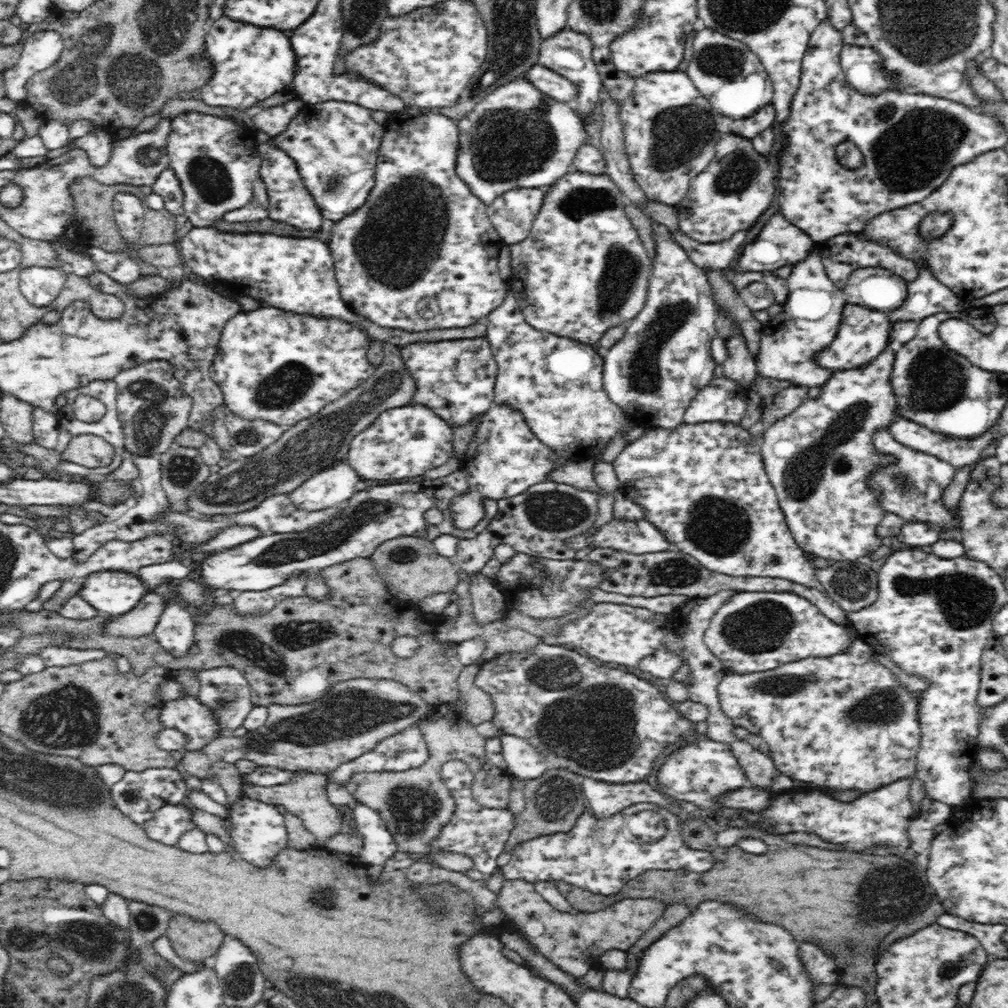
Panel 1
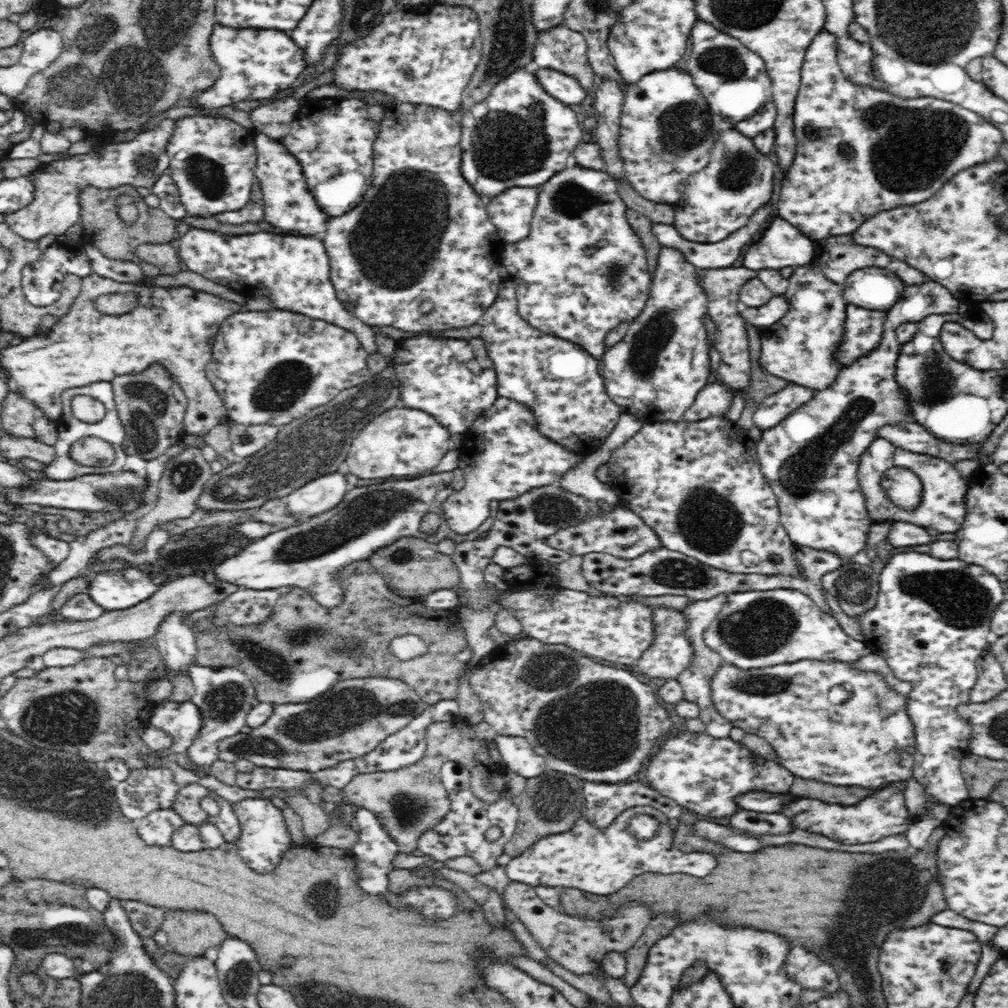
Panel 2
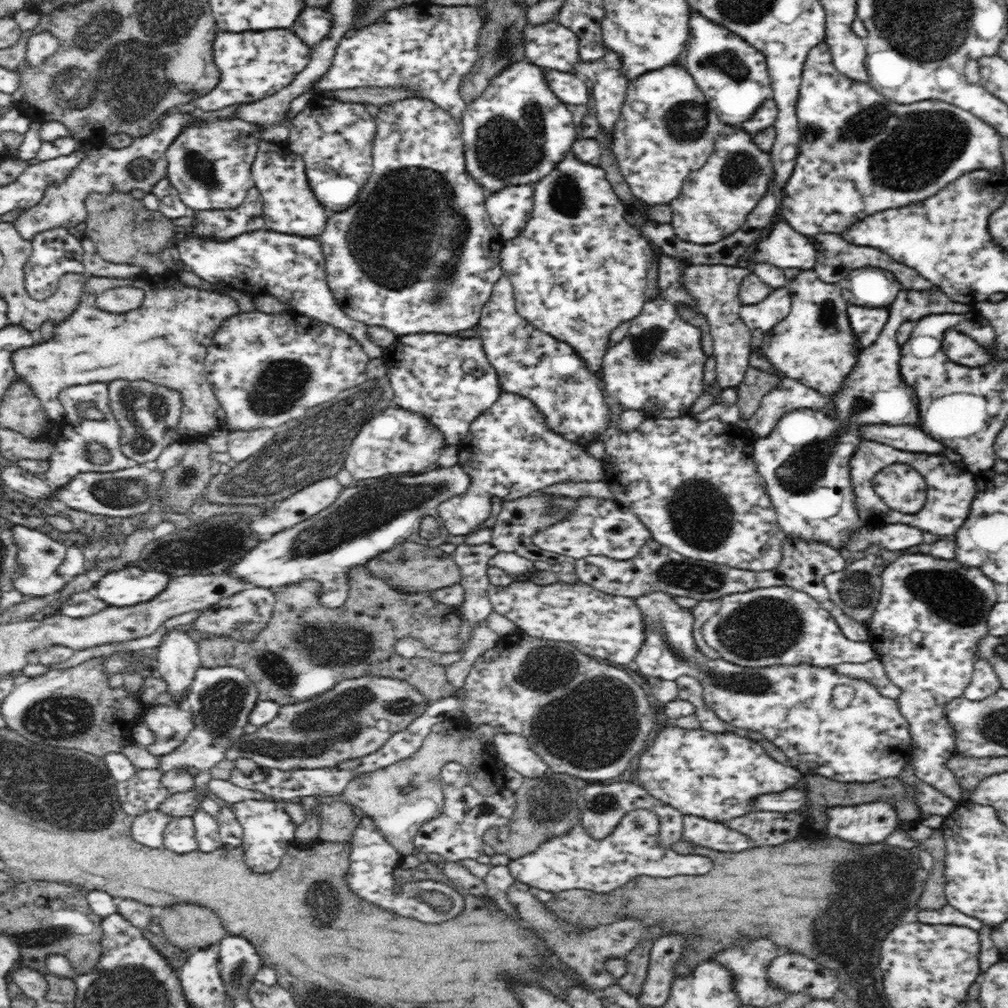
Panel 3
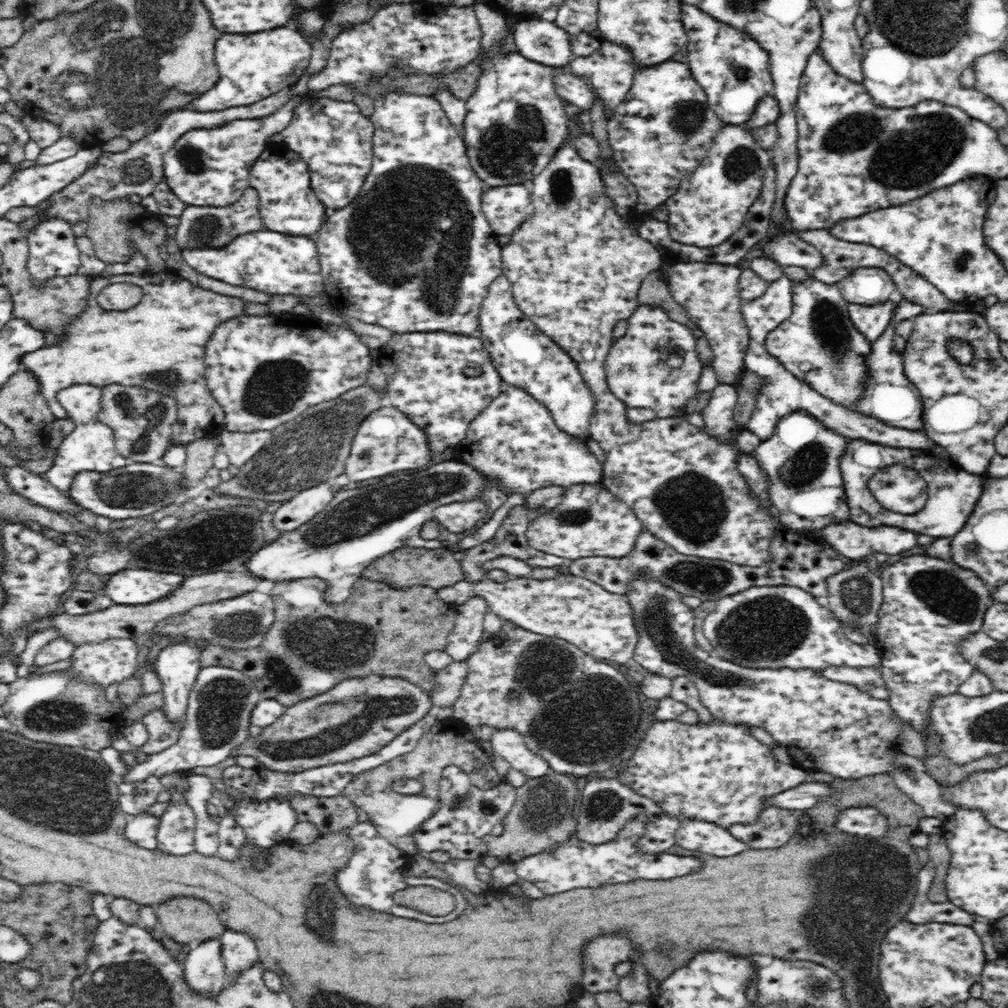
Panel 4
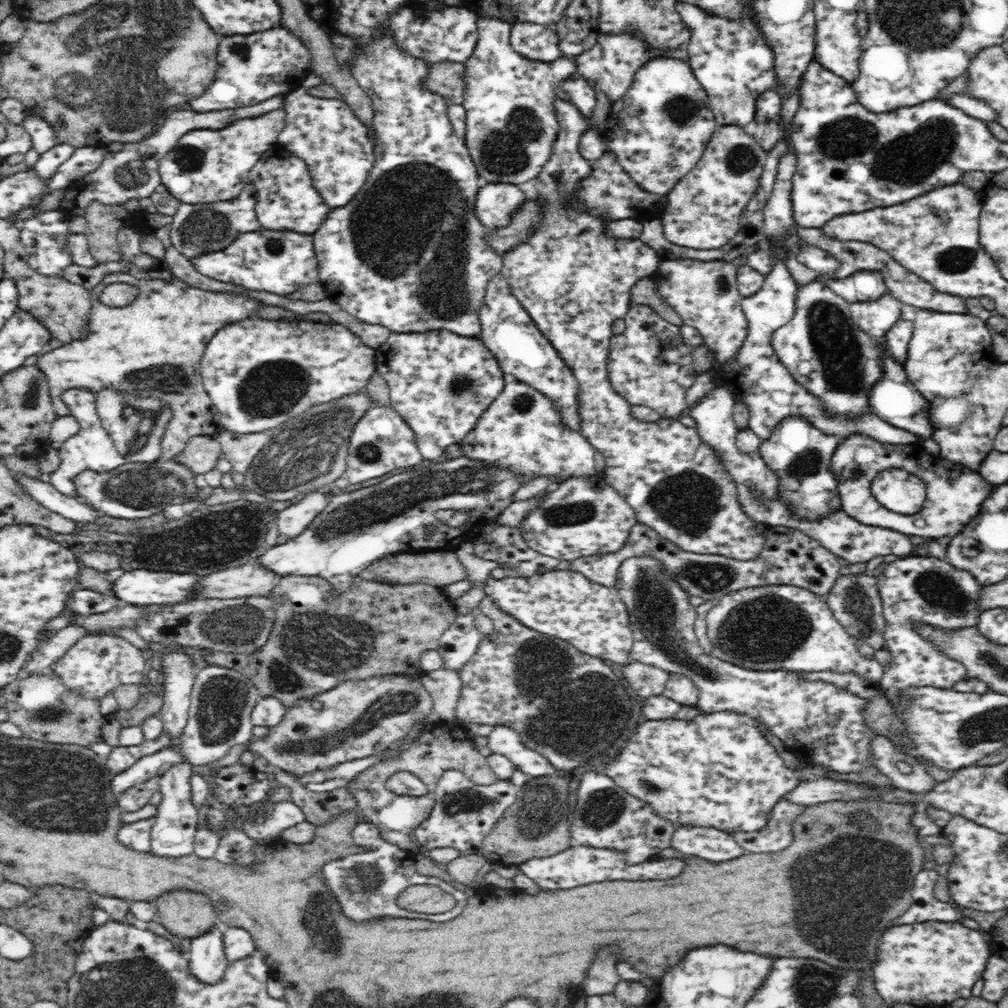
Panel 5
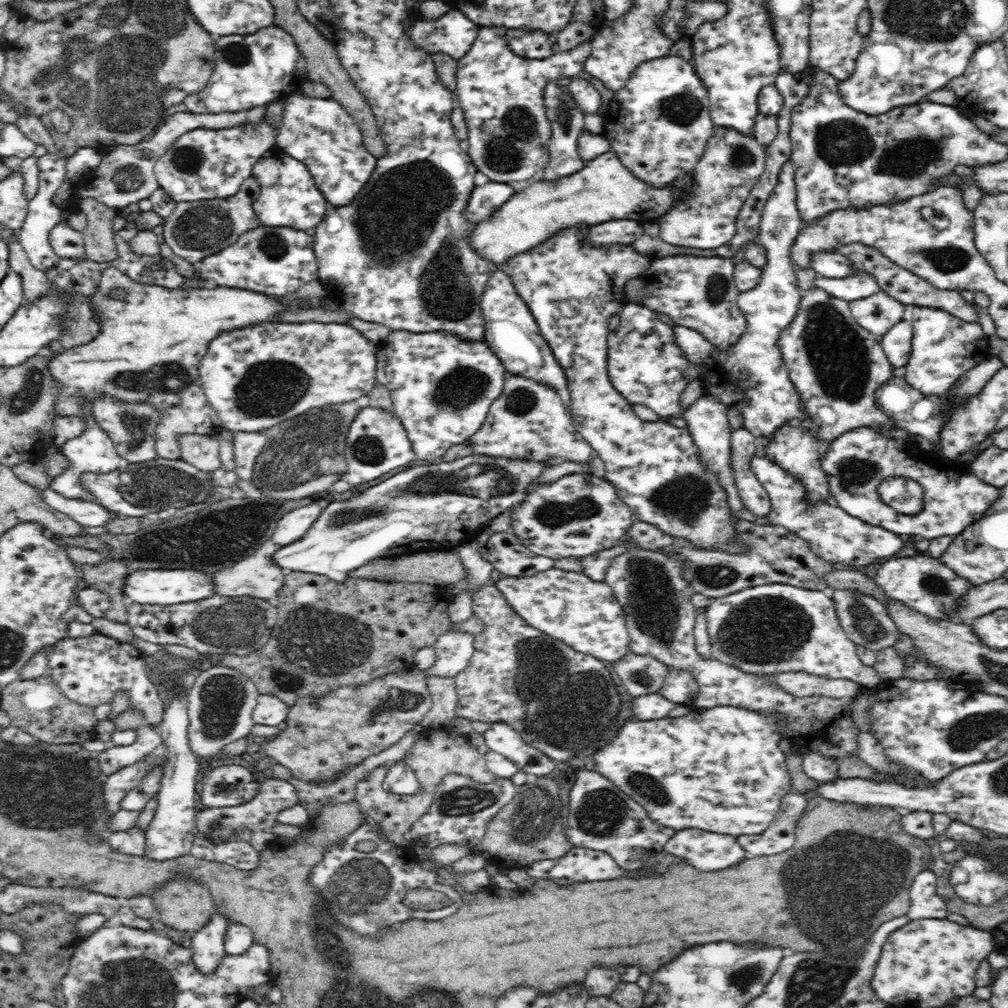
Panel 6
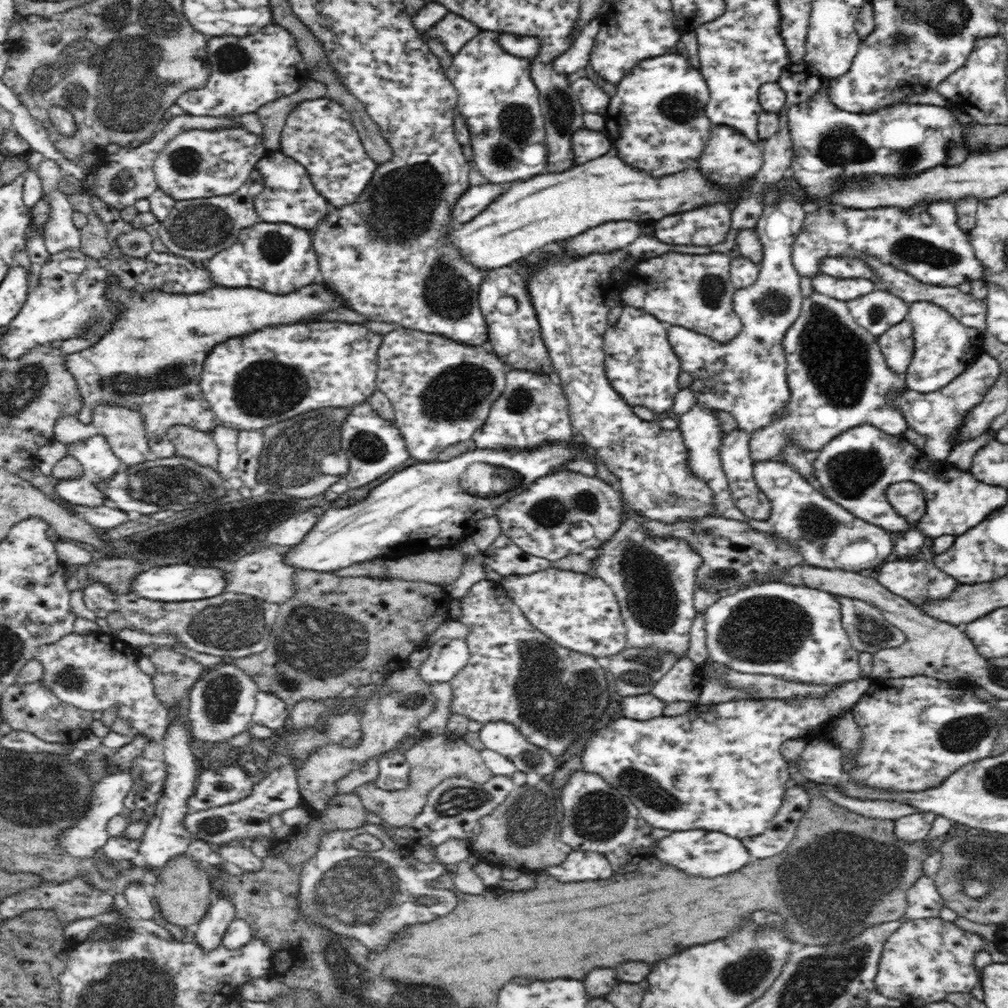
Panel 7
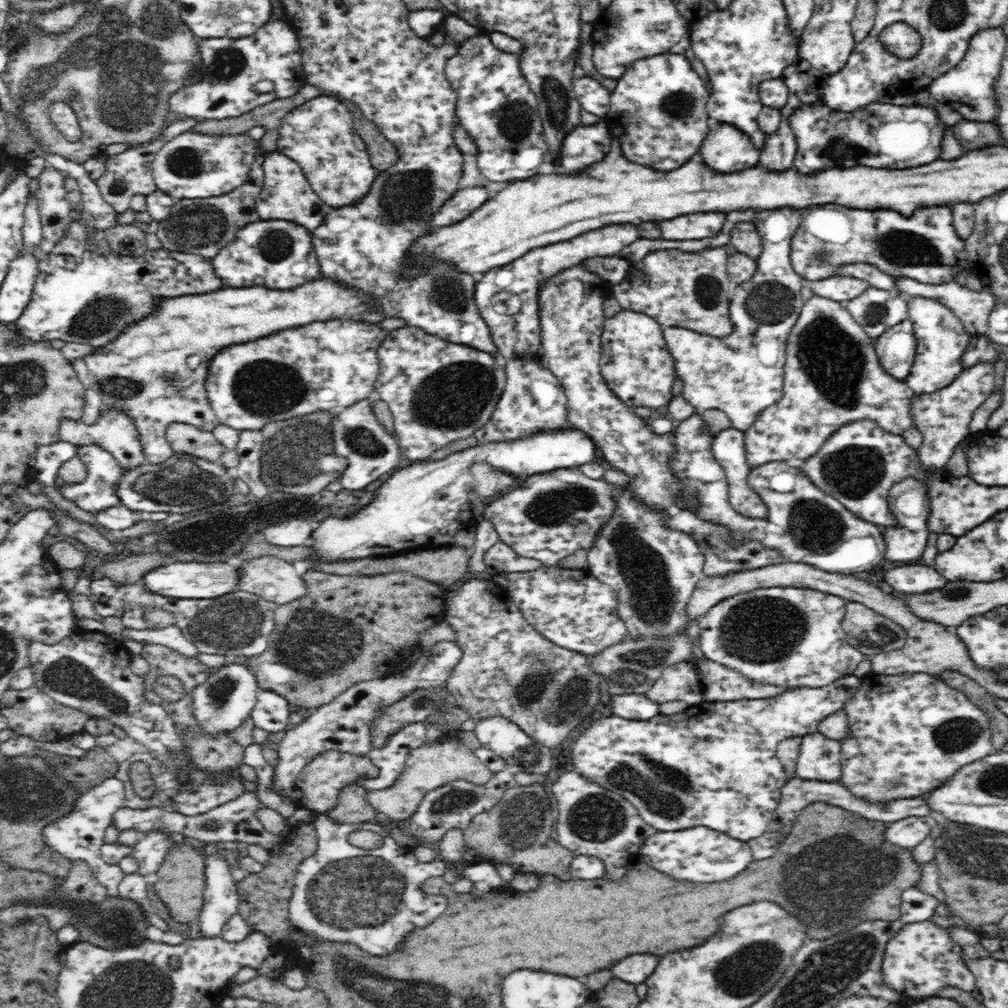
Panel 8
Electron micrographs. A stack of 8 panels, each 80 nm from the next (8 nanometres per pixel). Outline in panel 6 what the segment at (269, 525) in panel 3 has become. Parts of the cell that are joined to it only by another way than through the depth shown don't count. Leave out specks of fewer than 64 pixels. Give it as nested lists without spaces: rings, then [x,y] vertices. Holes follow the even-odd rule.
[[[316,502],[288,512],[286,516],[280,518],[278,528],[276,528],[274,536],[272,536],[272,542],[280,548],[298,542],[312,528],[312,524],[320,516],[320,512],[322,512],[322,508]]]

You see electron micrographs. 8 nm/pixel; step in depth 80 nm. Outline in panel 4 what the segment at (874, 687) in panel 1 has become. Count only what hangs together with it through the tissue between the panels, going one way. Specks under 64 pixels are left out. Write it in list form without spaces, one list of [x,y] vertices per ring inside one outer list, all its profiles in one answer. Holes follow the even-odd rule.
[[[639,571],[627,583],[628,603],[632,607],[634,627],[638,631],[638,643],[633,659],[650,672],[672,679],[686,676],[699,690],[704,708],[719,720],[738,722],[764,728],[784,746],[795,765],[802,769],[828,772],[838,778],[862,778],[872,774],[888,773],[892,768],[892,752],[899,752],[896,738],[900,734],[900,721],[886,699],[877,699],[870,693],[860,691],[856,685],[840,683],[820,677],[812,669],[746,668],[720,657],[712,657],[698,645],[695,638],[695,614],[693,608],[683,601],[683,595],[673,588],[664,587],[644,571]]]

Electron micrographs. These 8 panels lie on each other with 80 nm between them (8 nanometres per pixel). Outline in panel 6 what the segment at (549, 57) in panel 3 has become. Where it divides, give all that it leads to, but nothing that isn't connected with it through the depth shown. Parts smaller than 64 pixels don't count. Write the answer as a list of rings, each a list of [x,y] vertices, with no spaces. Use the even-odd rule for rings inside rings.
[[[507,30],[506,37],[512,52],[526,59],[543,60],[557,52],[549,36],[538,30]]]

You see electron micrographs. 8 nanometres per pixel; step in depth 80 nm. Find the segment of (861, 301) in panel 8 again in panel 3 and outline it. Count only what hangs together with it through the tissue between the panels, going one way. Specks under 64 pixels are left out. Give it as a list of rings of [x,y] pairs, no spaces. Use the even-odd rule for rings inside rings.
[[[848,306],[847,315],[849,316],[850,326],[856,338],[859,338],[861,348],[868,348],[878,340],[884,325],[887,323],[889,313],[889,307]]]

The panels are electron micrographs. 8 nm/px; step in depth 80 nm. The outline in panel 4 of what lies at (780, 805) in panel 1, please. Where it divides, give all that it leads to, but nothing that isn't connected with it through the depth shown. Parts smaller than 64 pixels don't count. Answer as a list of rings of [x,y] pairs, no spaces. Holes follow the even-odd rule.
[[[852,807],[838,814],[836,827],[862,838],[880,838],[886,834],[888,821],[874,807]]]

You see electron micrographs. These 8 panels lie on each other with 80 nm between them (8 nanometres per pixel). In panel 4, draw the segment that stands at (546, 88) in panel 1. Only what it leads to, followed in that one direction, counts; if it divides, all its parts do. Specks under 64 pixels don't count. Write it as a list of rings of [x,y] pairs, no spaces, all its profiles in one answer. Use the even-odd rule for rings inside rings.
[[[570,72],[555,76],[556,93],[570,102],[571,105],[590,110],[596,95],[590,84],[583,77],[577,77]]]

